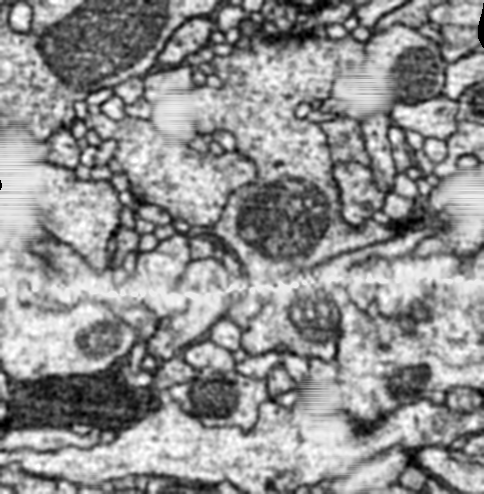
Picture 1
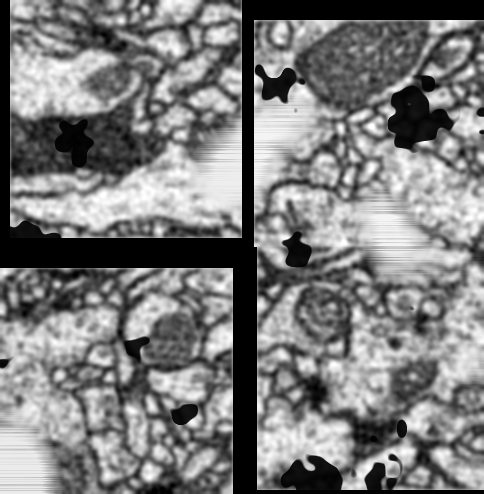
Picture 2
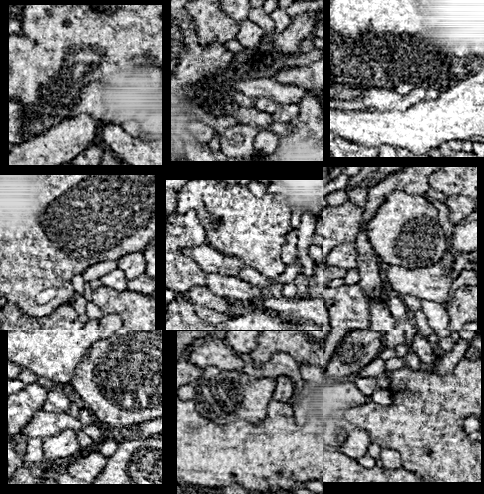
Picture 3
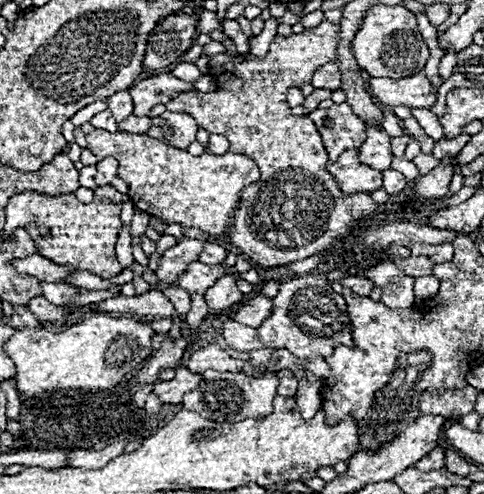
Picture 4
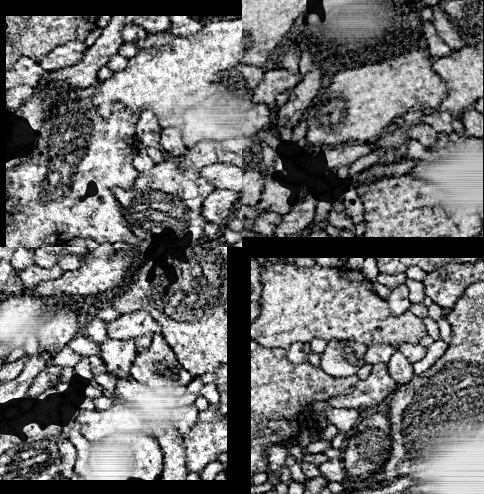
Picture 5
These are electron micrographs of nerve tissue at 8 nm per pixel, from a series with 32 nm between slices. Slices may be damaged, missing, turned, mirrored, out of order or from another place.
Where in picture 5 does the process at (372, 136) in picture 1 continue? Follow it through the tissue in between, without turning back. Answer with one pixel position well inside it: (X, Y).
(118, 354)

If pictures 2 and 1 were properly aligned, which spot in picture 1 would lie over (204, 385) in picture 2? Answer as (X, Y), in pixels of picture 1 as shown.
(448, 119)

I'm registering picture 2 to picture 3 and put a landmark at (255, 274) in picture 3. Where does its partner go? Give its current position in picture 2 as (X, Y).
(100, 3)

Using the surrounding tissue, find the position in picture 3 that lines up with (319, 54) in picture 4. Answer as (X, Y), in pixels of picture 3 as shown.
(337, 233)

